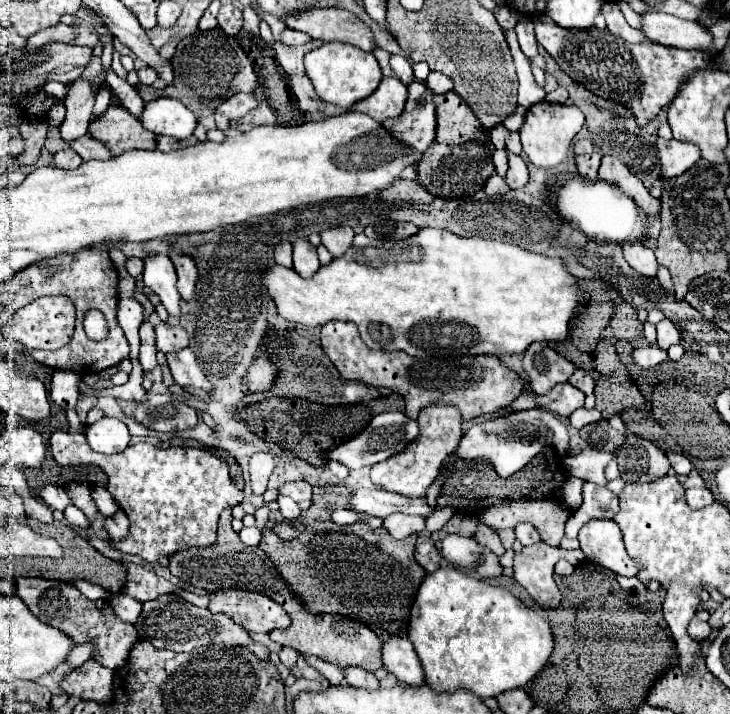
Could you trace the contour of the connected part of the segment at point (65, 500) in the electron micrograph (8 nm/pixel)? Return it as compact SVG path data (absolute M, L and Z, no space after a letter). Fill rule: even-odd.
M46 484L46 486L42 486L42 490L40 490L40 494L38 494L52 510L64 510L68 504L70 504L70 498L66 496L66 492L62 490L62 488L58 488L58 486L54 486L54 484Z

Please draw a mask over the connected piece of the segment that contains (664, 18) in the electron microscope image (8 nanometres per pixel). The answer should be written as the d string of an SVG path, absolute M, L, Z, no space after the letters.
M646 12L640 18L640 30L652 42L684 50L708 50L712 36L698 22L680 20L662 12Z

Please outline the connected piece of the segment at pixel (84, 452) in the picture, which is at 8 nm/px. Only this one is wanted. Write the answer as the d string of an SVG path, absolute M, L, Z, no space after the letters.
M54 432L50 438L50 450L54 460L61 466L94 465L100 466L108 476L108 492L116 500L116 504L126 512L130 520L130 532L122 540L112 540L112 546L126 554L136 554L152 566L160 564L160 558L168 558L178 550L188 550L192 546L206 548L216 542L218 518L224 508L232 508L244 500L240 488L236 488L228 474L228 464L214 456L206 448L156 448L152 444L136 444L128 446L120 454L98 454L88 442L86 434L70 434L70 432Z

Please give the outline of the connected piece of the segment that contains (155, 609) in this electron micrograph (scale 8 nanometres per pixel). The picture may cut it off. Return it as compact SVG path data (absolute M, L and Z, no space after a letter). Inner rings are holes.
M160 594L156 600L144 602L144 608L140 612L140 618L136 620L136 630L140 640L152 642L156 648L170 648L174 652L188 652L192 648L204 646L204 644L214 644L214 642L224 642L224 644L236 644L236 646L246 646L250 648L258 658L266 660L268 650L256 642L250 640L248 632L240 624L232 624L232 618L224 614L212 614L208 608L198 608L192 606L174 594Z

